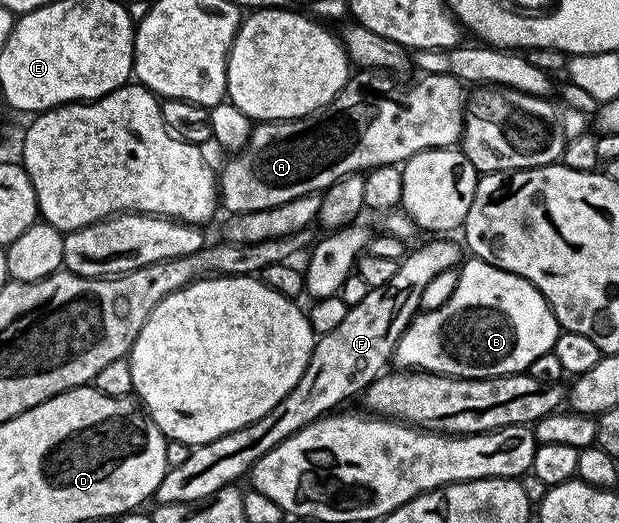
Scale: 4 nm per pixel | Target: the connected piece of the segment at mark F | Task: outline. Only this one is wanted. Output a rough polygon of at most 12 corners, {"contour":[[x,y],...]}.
{"contour":[[453,239],[406,252],[387,284],[316,338],[263,419],[190,448],[156,504],[240,482],[283,439],[358,396],[394,360]]}

